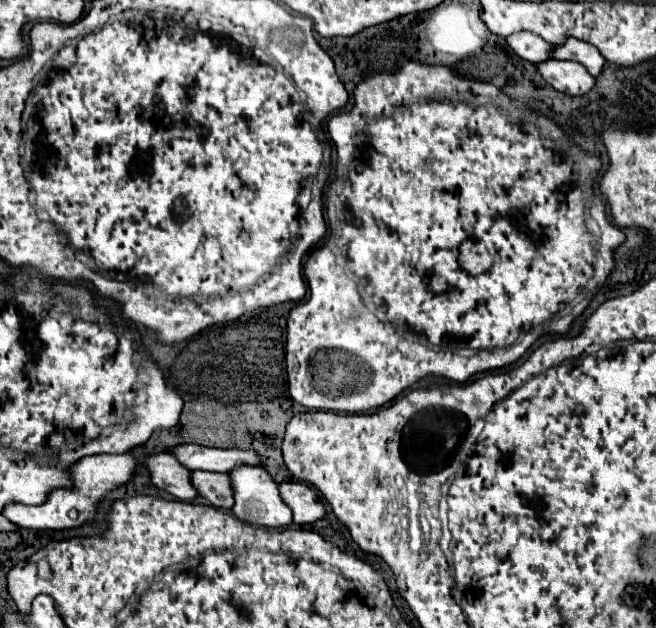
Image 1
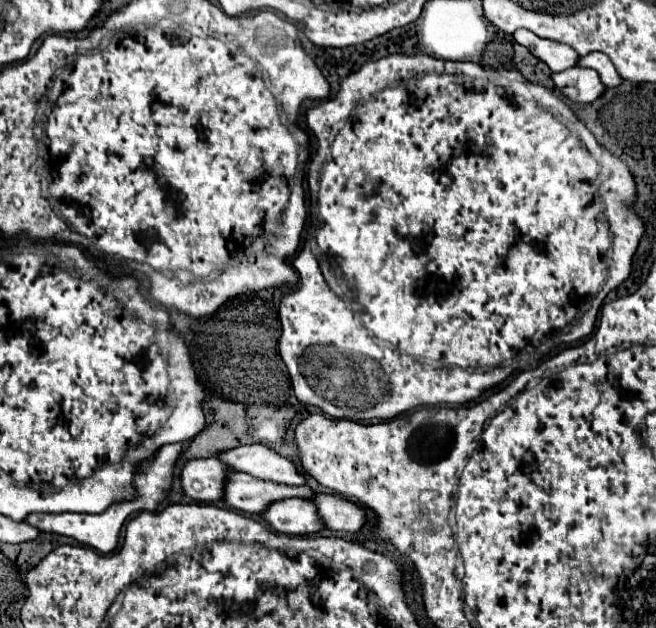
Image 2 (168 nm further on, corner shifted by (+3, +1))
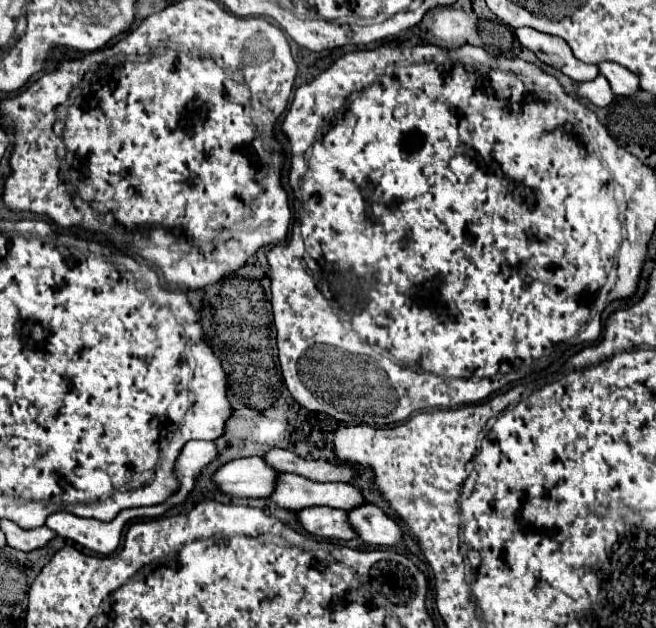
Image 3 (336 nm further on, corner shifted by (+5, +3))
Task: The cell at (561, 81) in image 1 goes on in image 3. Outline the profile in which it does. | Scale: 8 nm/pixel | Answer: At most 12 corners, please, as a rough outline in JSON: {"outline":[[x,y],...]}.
{"outline":[[603,75],[577,83],[575,95],[597,107],[613,101]]}

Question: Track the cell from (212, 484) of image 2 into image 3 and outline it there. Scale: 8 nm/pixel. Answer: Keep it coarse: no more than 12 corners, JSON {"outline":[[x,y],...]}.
{"outline":[[261,457],[221,465],[213,481],[229,497],[265,497],[277,473]]}

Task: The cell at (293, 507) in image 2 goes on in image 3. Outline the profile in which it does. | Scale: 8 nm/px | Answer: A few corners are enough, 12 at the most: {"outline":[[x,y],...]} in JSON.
{"outline":[[333,507],[295,511],[301,527],[319,539],[355,535],[347,511]]}

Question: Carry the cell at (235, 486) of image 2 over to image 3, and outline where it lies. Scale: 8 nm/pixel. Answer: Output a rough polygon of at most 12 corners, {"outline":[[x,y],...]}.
{"outline":[[279,473],[267,497],[281,509],[363,505],[349,483]]}

